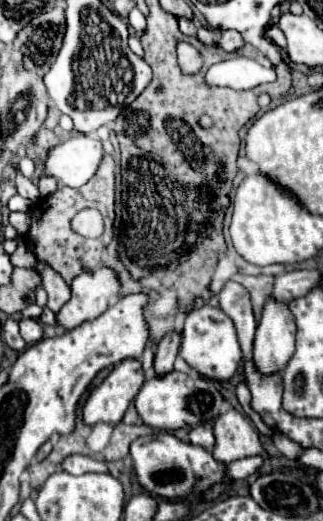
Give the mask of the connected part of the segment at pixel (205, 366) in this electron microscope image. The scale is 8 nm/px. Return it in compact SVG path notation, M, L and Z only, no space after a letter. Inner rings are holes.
M204 305L202 309L190 311L182 331L180 357L208 379L228 381L236 373L242 359L232 319L228 319L228 315L224 315L218 307L208 307L208 305Z

